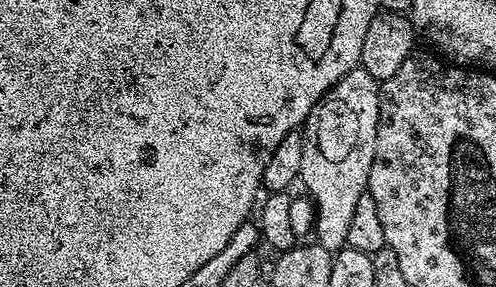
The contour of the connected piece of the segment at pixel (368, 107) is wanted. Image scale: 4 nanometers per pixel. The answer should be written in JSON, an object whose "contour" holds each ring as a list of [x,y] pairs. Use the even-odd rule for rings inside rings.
{"contour":[[[362,67],[353,68],[336,86],[318,99],[318,105],[308,114],[304,127],[301,129],[302,145],[304,146],[304,162],[302,178],[308,190],[309,199],[314,199],[314,208],[318,211],[318,221],[314,228],[318,231],[316,243],[324,246],[331,254],[339,248],[347,247],[348,225],[352,222],[352,213],[356,211],[356,202],[367,195],[368,174],[372,170],[372,158],[376,154],[376,130],[378,129],[378,90],[379,81],[368,74]]]}

